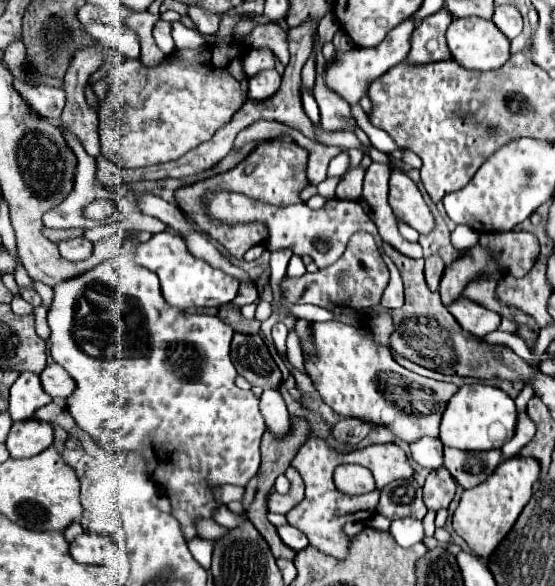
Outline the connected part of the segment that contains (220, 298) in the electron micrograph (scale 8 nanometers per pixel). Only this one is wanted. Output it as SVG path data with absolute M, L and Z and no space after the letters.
M159 232L153 234L147 242L141 242L135 252L135 264L149 268L155 272L161 280L161 292L165 300L171 306L177 306L181 310L187 308L221 308L223 304L229 304L237 296L239 282L225 272L217 272L207 262L187 254L185 242L175 232Z

